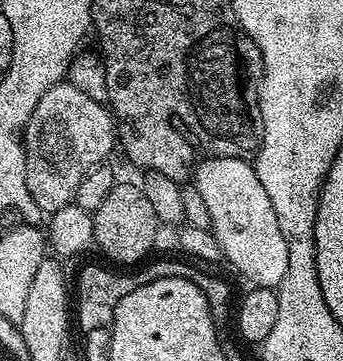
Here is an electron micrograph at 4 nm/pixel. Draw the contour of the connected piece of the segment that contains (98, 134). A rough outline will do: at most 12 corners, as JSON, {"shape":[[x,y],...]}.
{"shape":[[69,83],[24,134],[29,200],[71,204],[116,149],[115,118]]}

